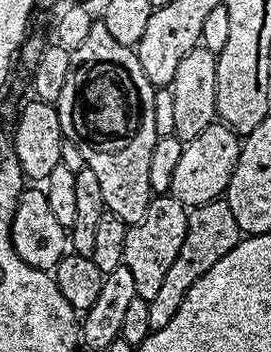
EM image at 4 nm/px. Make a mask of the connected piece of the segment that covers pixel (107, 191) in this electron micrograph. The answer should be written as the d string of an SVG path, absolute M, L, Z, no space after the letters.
M101 20L92 21L89 28L89 34L85 36L85 41L71 51L71 59L69 60L69 73L65 75L65 84L61 87L61 96L57 103L59 119L61 120L61 128L63 129L64 138L73 140L73 144L77 144L77 148L81 148L81 156L83 157L83 165L93 168L93 172L97 175L97 181L101 183L101 193L105 195L105 204L108 213L121 217L121 220L127 225L139 223L141 218L145 216L145 210L152 197L149 188L149 163L150 153L153 152L153 144L158 138L156 132L156 124L154 123L154 99L156 87L152 84L145 72L142 71L140 58L136 56L134 49L123 44L119 44L117 40L109 33L109 28L105 28L105 24Z

